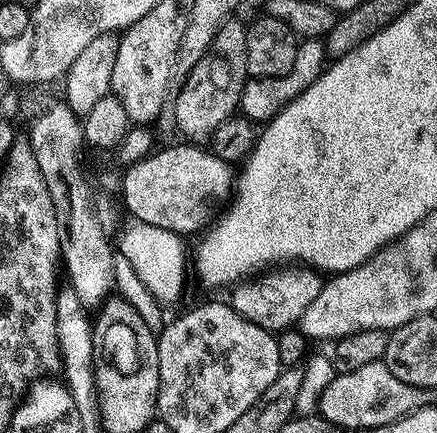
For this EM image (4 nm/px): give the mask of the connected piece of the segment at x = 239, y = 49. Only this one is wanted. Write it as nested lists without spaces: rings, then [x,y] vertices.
[[[236,17],[225,19],[202,61],[198,61],[186,77],[176,98],[176,125],[185,140],[211,140],[218,125],[237,114],[244,83],[250,78],[246,69],[247,32],[247,26],[243,22],[240,24]]]

